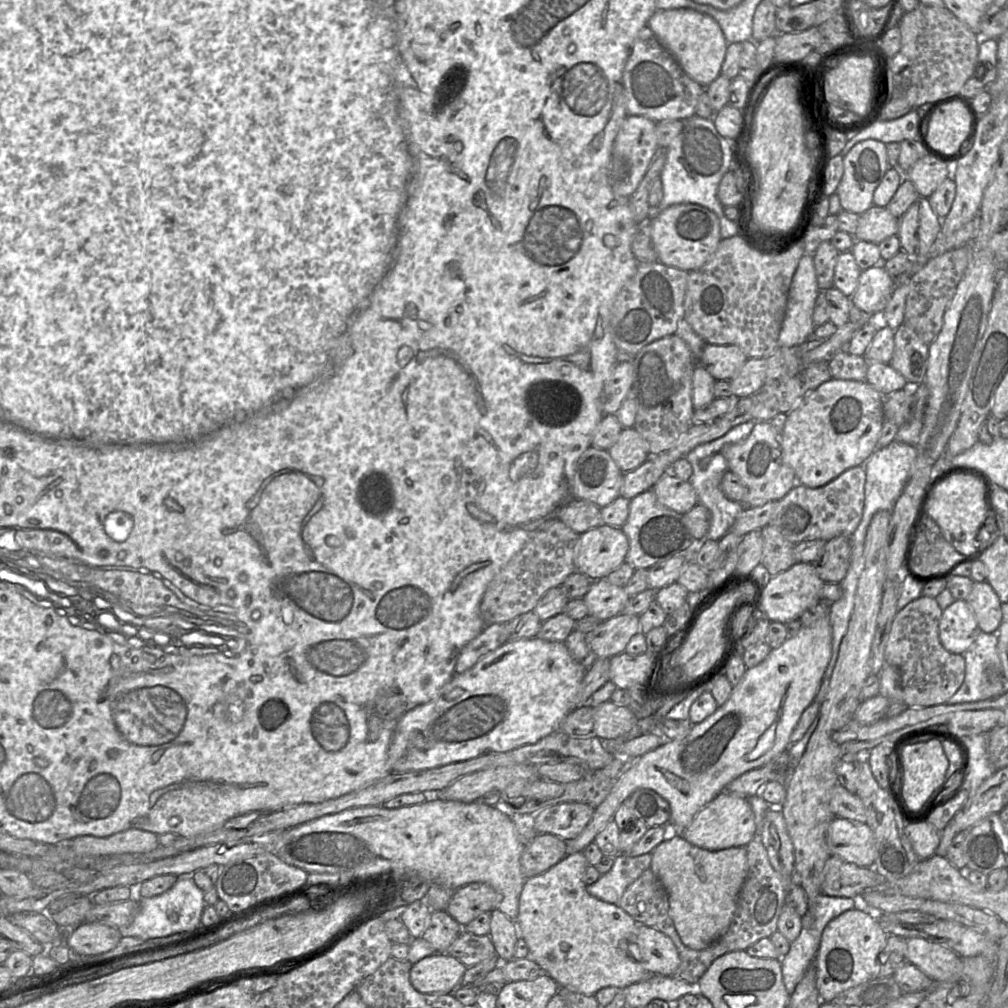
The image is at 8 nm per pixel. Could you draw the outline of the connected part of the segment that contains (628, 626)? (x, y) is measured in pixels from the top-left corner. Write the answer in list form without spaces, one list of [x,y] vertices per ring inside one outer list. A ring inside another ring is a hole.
[[[620,613],[608,620],[602,621],[589,633],[584,633],[587,643],[596,658],[611,658],[624,652],[631,637],[640,632],[639,616]]]

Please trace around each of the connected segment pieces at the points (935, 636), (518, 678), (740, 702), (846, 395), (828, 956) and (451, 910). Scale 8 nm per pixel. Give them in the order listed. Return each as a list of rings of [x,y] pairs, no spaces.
[[[921,596],[899,610],[893,621],[885,661],[901,675],[904,701],[908,708],[946,704],[964,682],[964,656],[947,651],[940,642],[939,623],[942,612],[935,598]]]
[[[535,636],[504,643],[465,672],[454,674],[433,700],[402,716],[388,750],[391,773],[437,768],[487,752],[508,752],[535,744],[558,731],[566,716],[575,709],[575,698],[586,670],[571,656],[563,642],[551,642]]]
[[[828,617],[818,620],[814,625],[803,626],[795,636],[788,637],[782,645],[772,649],[760,664],[746,670],[740,682],[733,687],[728,700],[702,722],[692,725],[690,733],[685,738],[666,741],[635,759],[632,764],[628,764],[616,778],[610,793],[597,806],[584,830],[576,838],[566,841],[566,854],[583,852],[594,842],[596,835],[613,818],[618,807],[637,789],[651,789],[669,803],[669,826],[672,832],[678,833],[686,829],[696,814],[724,791],[730,782],[747,771],[765,766],[788,749],[794,728],[804,710],[814,701],[820,688],[831,653],[832,629]]]
[[[832,378],[787,413],[780,436],[782,461],[793,469],[797,484],[822,487],[844,471],[864,466],[876,449],[883,422],[882,394],[866,381]]]
[[[864,906],[847,910],[832,919],[823,930],[815,958],[816,988],[821,1002],[831,1002],[842,992],[876,978],[879,972],[878,956],[884,949],[887,938],[888,934],[874,917],[874,912]]]
[[[473,882],[456,889],[446,912],[462,927],[479,914],[497,909],[502,896],[490,885]]]

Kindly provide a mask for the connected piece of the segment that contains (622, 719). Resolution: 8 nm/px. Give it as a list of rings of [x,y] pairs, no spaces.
[[[612,701],[594,705],[593,735],[602,739],[615,739],[629,733],[637,718],[628,706],[620,706]]]

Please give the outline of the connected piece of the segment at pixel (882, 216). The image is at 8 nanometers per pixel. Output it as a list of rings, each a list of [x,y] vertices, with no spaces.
[[[872,205],[859,216],[854,234],[855,240],[879,244],[884,239],[895,236],[899,229],[899,219],[886,207]]]

